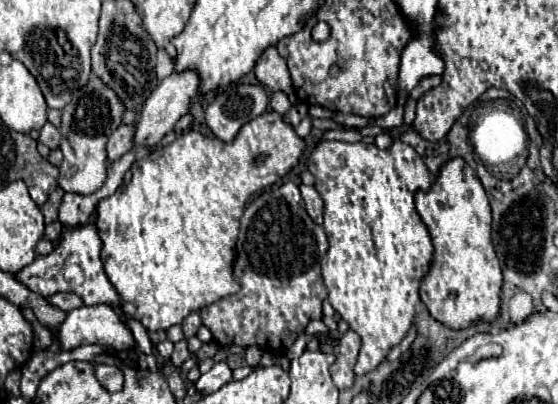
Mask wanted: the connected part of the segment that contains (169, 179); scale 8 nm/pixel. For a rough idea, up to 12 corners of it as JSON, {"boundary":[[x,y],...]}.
{"boundary":[[269,110],[189,130],[97,206],[121,310],[149,332],[239,292],[249,196],[299,162]]}

